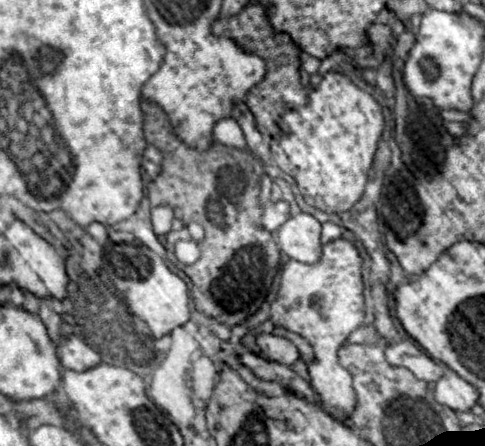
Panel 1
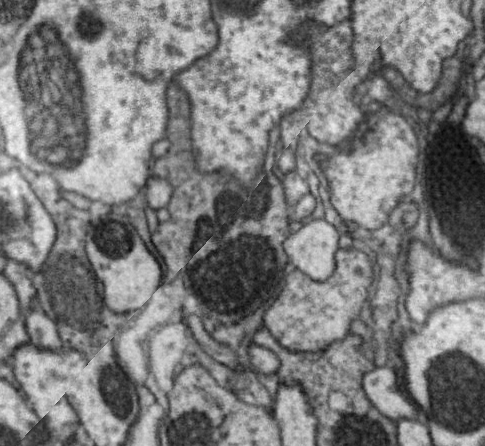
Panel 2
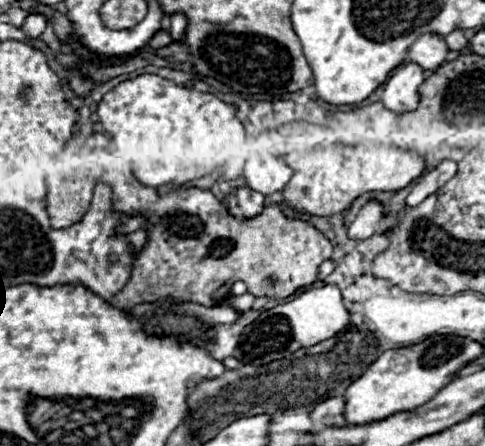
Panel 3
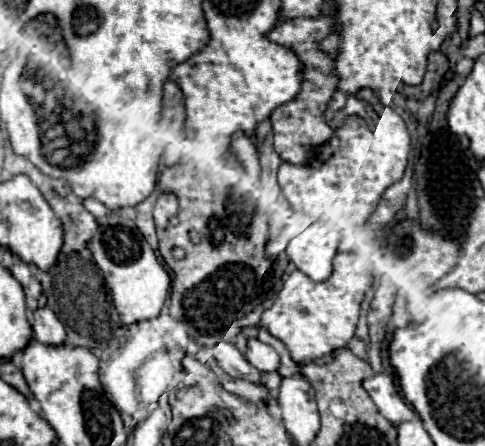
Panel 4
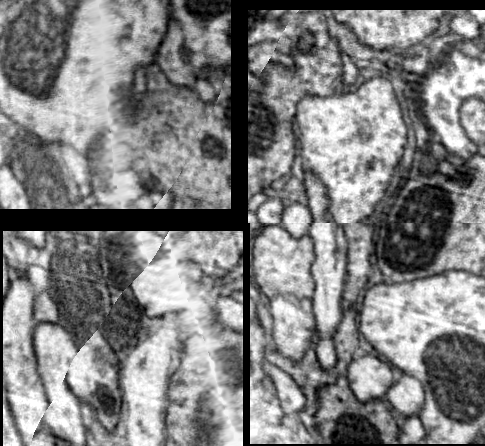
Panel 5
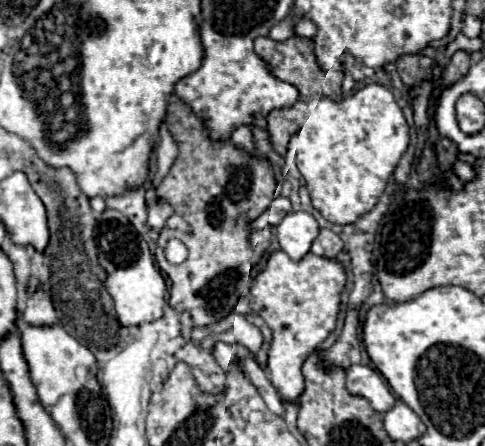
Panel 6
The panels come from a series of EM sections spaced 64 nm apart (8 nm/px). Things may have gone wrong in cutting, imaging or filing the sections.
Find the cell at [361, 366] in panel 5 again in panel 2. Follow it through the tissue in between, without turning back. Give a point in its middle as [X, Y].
[381, 384]

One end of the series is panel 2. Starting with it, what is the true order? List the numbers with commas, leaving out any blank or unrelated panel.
2, 4, 1, 6, 3, 5

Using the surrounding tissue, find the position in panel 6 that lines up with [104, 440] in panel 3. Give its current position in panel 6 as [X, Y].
[34, 72]

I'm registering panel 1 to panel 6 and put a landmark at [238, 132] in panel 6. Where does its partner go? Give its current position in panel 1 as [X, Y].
[214, 121]

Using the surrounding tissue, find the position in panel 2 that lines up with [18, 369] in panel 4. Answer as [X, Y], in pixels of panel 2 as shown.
[9, 364]

